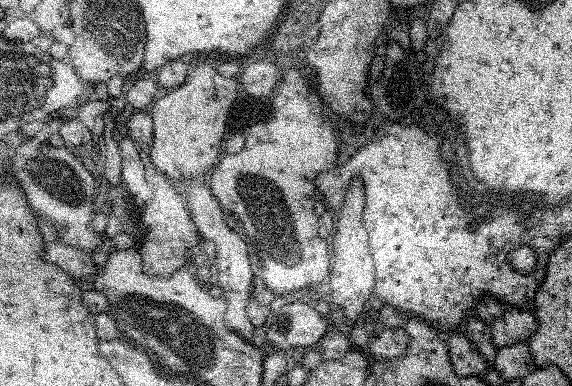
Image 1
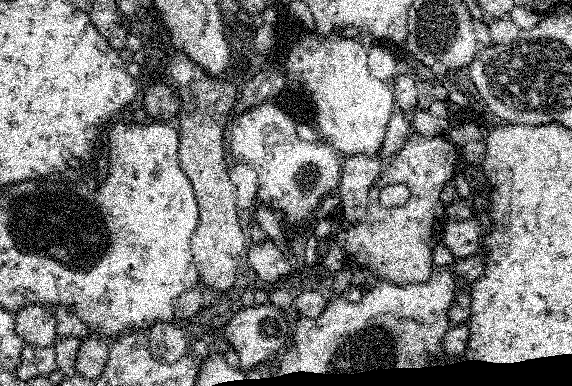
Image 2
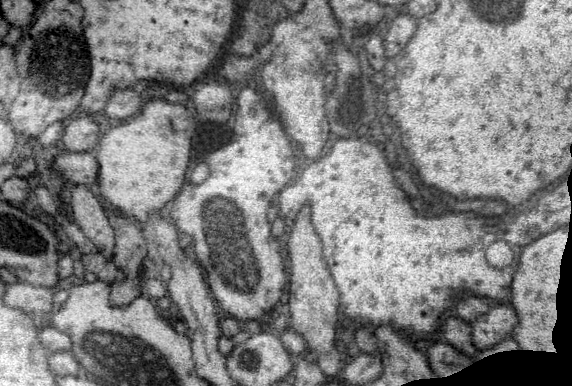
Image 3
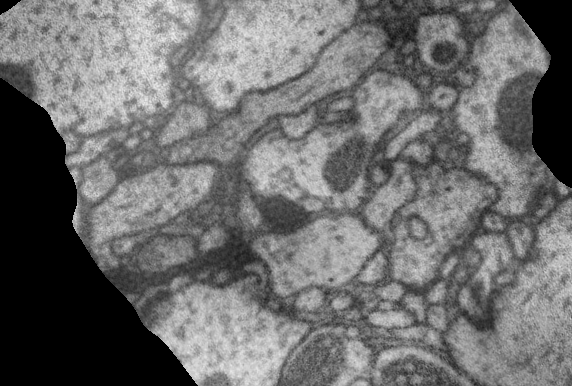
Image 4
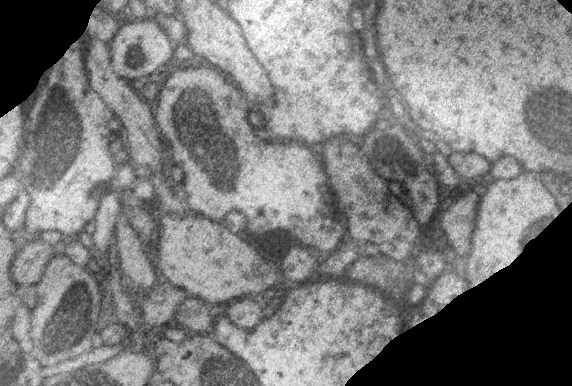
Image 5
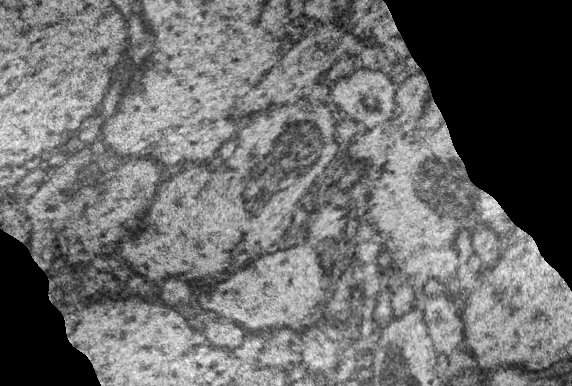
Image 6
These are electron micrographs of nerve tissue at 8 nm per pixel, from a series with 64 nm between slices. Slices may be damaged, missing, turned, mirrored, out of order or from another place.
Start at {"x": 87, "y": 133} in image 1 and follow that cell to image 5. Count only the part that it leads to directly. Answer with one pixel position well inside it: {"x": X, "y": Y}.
{"x": 112, "y": 333}

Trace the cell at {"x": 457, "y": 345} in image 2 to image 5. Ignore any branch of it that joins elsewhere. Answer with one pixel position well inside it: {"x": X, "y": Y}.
{"x": 1, "y": 192}

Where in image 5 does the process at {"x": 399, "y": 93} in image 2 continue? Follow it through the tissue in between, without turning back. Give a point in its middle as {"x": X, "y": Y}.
{"x": 194, "y": 314}

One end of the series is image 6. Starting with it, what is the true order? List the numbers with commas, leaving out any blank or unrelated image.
6, 5, 3, 1, 4, 2

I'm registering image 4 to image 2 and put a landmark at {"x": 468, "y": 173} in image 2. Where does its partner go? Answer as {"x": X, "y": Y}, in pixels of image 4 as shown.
{"x": 451, "y": 291}

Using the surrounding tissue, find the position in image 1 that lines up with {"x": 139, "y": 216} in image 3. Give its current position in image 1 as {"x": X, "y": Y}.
{"x": 178, "y": 183}

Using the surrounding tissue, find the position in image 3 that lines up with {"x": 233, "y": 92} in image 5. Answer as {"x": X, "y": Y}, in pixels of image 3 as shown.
{"x": 282, "y": 252}

